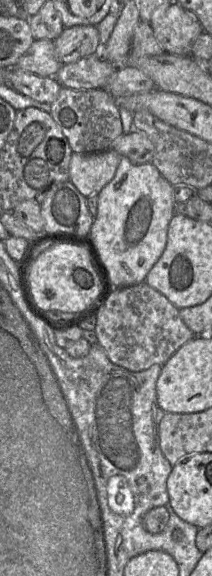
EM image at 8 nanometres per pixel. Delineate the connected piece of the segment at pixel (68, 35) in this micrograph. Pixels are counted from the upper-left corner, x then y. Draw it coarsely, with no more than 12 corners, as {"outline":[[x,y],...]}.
{"outline":[[93,25],[64,27],[53,42],[64,65],[98,55]]}

